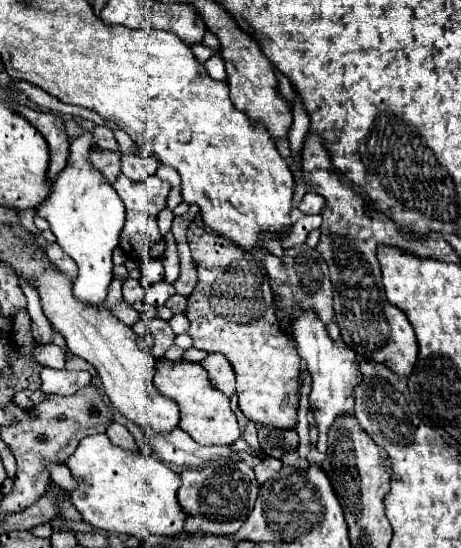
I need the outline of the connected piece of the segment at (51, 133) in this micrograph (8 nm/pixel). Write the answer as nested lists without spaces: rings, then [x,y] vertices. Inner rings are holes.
[[[18,105],[16,111],[26,117],[46,139],[48,147],[50,147],[50,165],[48,165],[48,183],[52,183],[56,179],[56,175],[64,169],[66,159],[68,159],[68,147],[70,147],[70,139],[64,131],[64,121],[54,115],[54,113],[44,113],[44,111],[36,111],[24,105]]]

